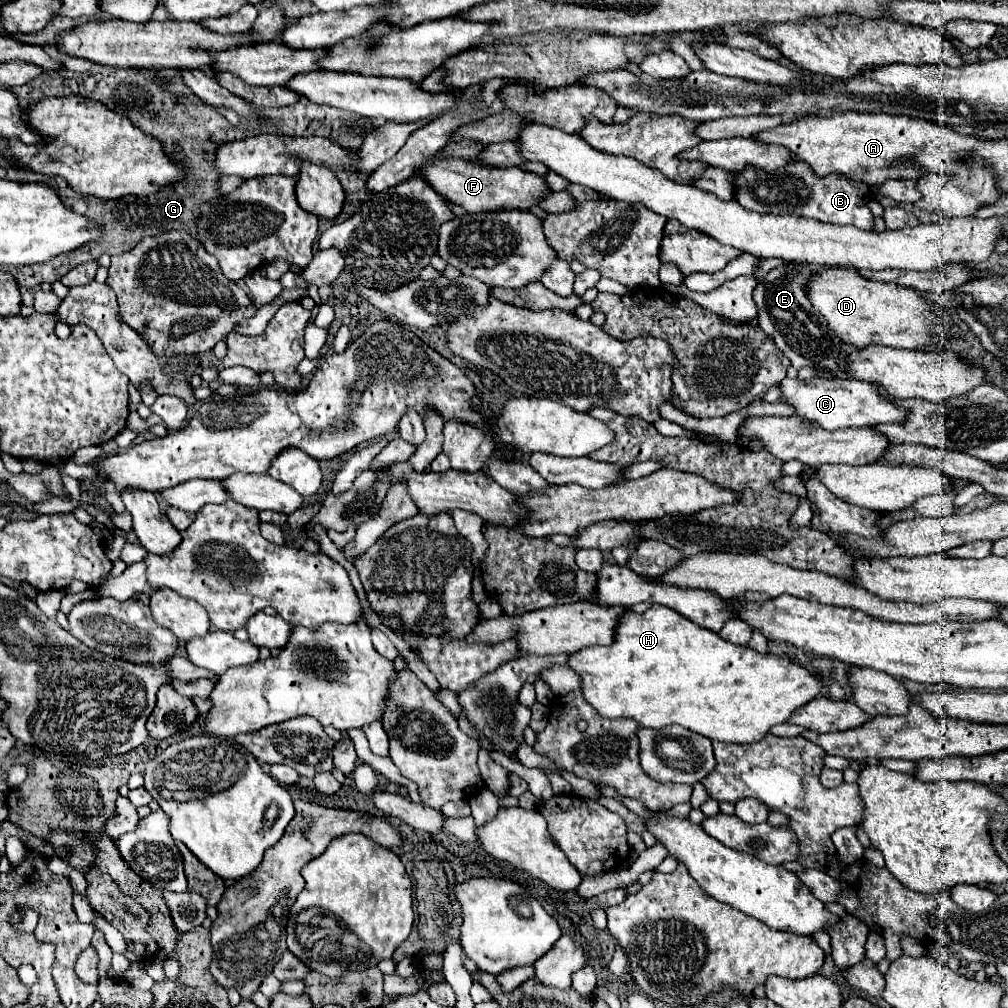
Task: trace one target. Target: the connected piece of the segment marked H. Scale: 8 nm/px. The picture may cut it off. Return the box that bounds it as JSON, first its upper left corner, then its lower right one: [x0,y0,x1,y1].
[568,604,822,744]

